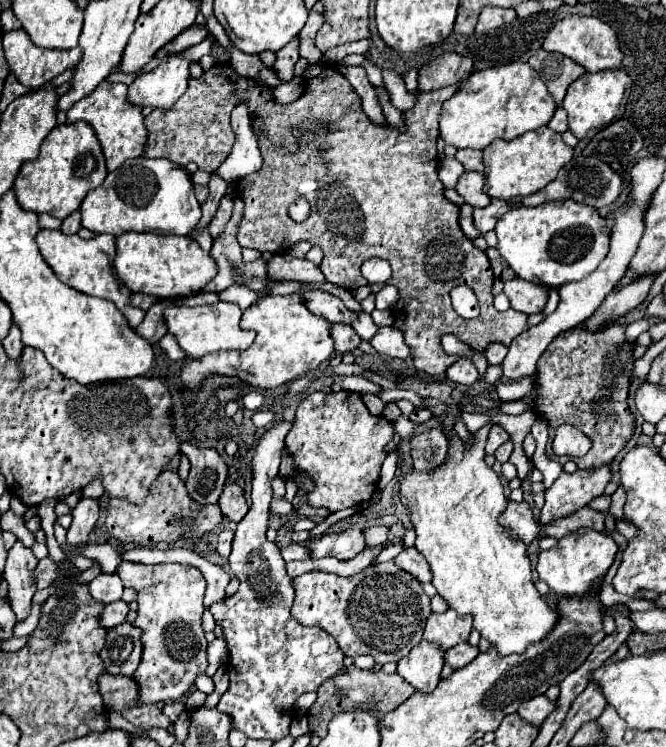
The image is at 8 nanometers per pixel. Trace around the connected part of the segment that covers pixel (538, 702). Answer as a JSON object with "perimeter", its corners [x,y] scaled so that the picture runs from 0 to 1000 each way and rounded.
{"perimeter":[[[802,932],[802,934],[796,934],[796,937],[781,942],[778,959],[784,964],[802,969],[802,972],[811,972],[832,948],[835,948],[835,942],[826,940],[820,932]]]}

